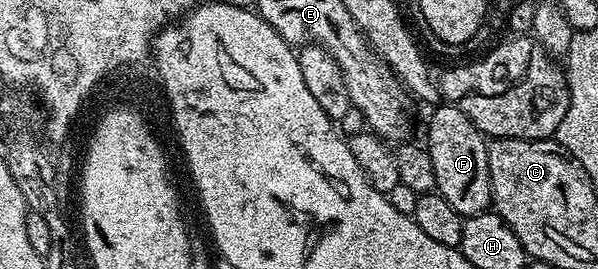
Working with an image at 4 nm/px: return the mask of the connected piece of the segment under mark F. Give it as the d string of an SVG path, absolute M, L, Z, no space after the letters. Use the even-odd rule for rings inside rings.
M439 104L429 112L430 131L424 142L432 156L432 172L436 172L436 193L463 216L487 213L492 206L487 139L460 108Z

